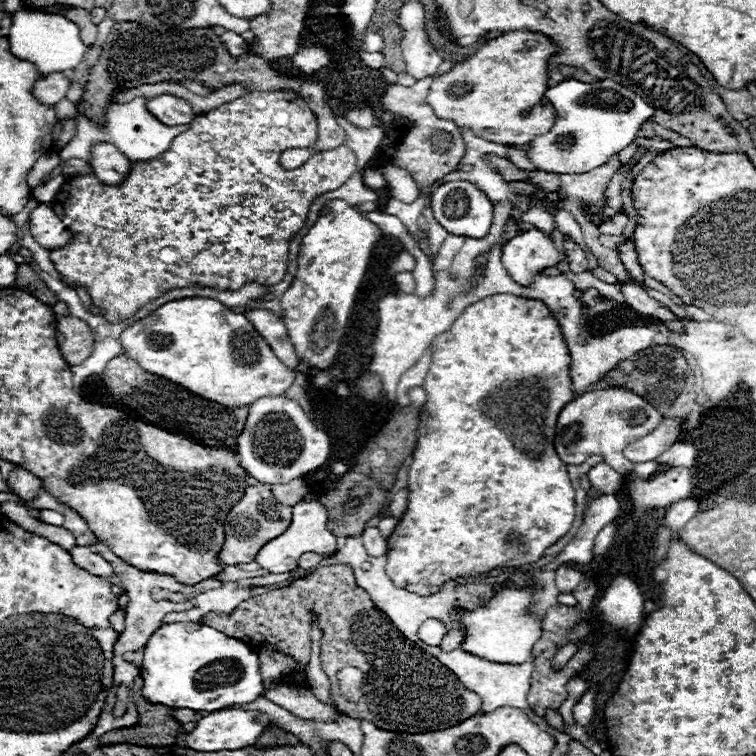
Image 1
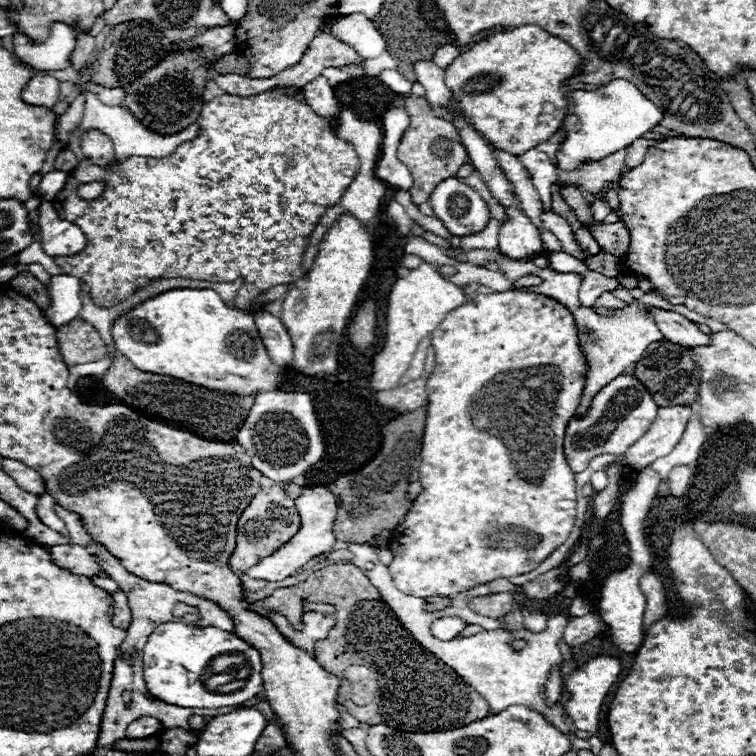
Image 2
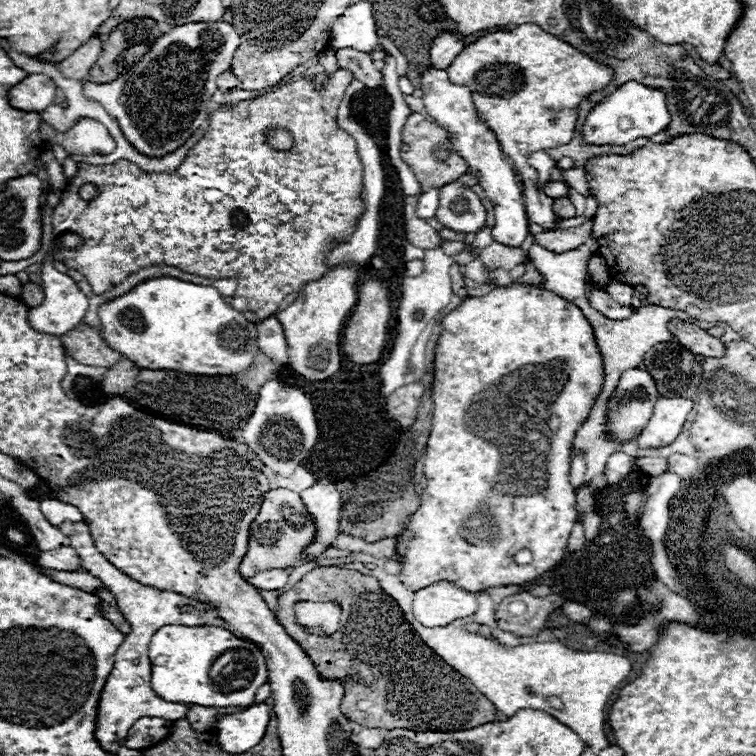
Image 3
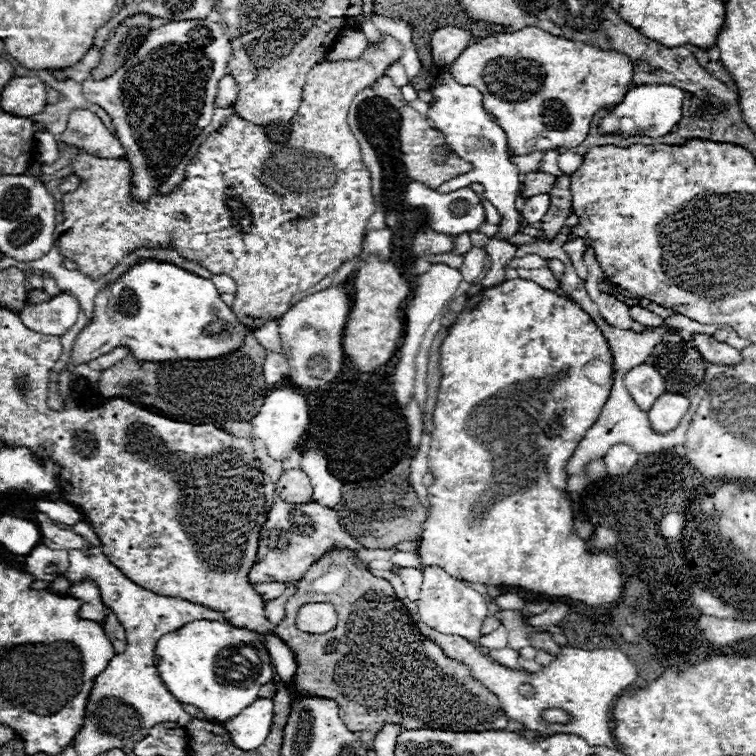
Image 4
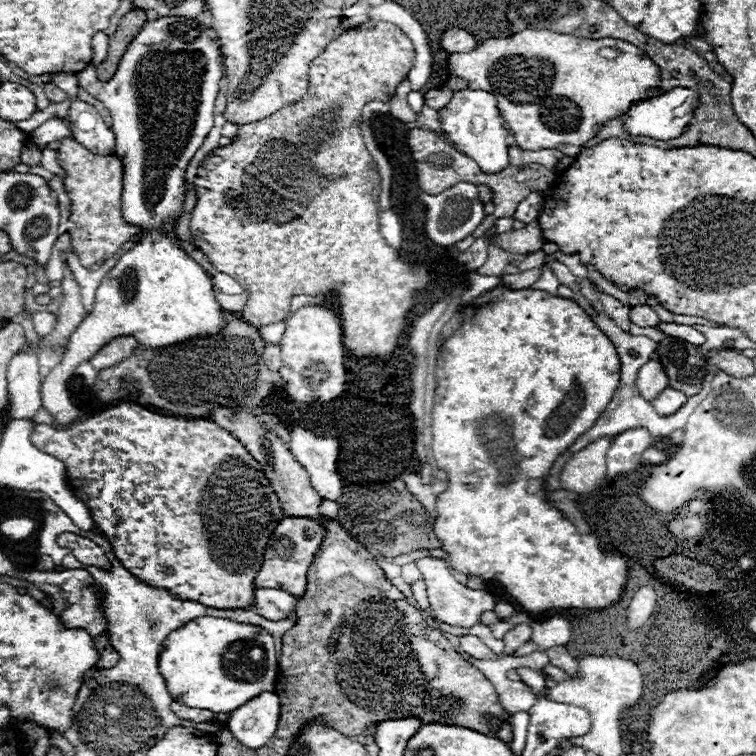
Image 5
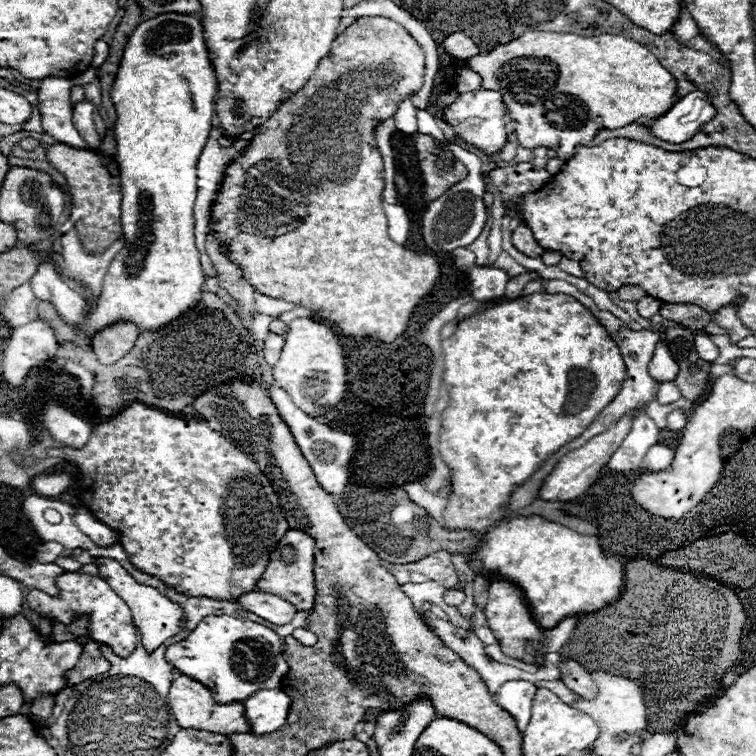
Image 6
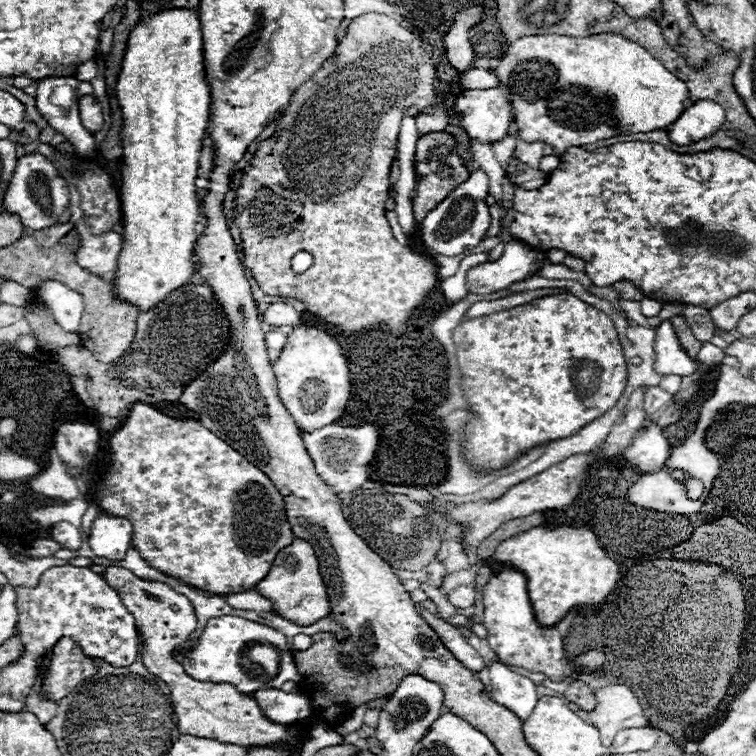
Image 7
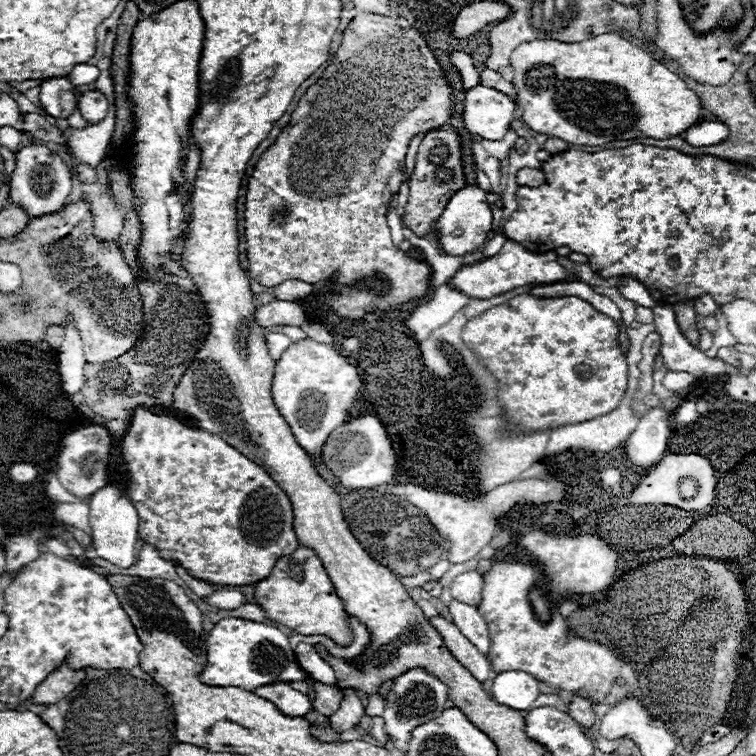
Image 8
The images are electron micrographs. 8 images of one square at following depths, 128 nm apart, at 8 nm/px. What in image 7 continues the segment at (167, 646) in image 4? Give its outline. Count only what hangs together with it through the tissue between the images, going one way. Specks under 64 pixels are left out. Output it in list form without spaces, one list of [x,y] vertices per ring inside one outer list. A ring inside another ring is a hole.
[[[218,616],[218,618],[210,618],[206,622],[206,628],[202,630],[198,642],[194,644],[194,648],[190,652],[184,654],[182,666],[186,670],[188,676],[202,680],[202,682],[228,682],[232,686],[236,686],[238,692],[242,694],[252,694],[254,690],[262,690],[266,686],[282,686],[284,682],[292,680],[292,682],[300,682],[302,676],[298,674],[290,648],[286,644],[286,636],[266,624],[258,624],[240,616]],[[252,644],[272,644],[278,648],[280,654],[280,668],[278,674],[274,678],[266,676],[264,668],[252,660],[240,660],[242,652],[252,646]]]

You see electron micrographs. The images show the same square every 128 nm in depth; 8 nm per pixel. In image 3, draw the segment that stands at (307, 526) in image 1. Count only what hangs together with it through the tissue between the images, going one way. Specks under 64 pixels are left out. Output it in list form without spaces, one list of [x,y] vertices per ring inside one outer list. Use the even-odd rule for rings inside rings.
[[[318,480],[312,488],[306,488],[300,492],[302,504],[310,512],[310,518],[314,518],[316,534],[310,546],[302,552],[306,558],[314,560],[320,554],[328,550],[332,540],[338,536],[338,524],[340,524],[340,492],[336,490],[336,484],[330,480]],[[266,570],[266,572],[258,572],[252,578],[248,578],[248,582],[256,588],[264,588],[264,590],[278,590],[288,582],[288,570]]]

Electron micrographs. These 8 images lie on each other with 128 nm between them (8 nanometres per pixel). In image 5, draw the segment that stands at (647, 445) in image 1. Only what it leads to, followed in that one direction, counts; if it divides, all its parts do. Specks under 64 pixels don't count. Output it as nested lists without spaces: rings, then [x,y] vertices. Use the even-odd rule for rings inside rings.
[[[666,388],[658,398],[652,400],[654,410],[658,410],[658,414],[662,416],[674,414],[684,404],[686,404],[686,396],[680,390],[672,390],[672,388]]]

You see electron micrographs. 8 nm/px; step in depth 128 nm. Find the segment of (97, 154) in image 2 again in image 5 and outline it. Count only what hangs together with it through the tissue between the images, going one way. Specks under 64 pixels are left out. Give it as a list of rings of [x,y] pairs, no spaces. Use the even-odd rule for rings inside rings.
[[[74,100],[68,110],[68,126],[72,138],[100,156],[114,154],[116,138],[114,132],[104,124],[98,110],[90,104]]]

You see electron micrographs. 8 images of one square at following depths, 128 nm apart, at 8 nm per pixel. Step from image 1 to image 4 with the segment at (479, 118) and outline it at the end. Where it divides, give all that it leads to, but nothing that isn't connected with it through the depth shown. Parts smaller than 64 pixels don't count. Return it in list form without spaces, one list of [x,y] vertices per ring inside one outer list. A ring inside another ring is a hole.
[[[526,26],[512,34],[496,34],[470,44],[450,66],[456,82],[482,90],[482,104],[506,132],[510,154],[530,154],[542,150],[570,149],[578,146],[590,130],[592,114],[604,106],[618,104],[632,80],[632,64],[624,54],[604,52],[594,46],[552,36],[536,26]],[[536,194],[536,196],[530,196],[530,198],[526,200],[526,204],[522,206],[522,210],[520,210],[524,224],[542,222],[544,214],[548,212],[548,208],[550,208],[550,196],[548,196],[548,194]]]

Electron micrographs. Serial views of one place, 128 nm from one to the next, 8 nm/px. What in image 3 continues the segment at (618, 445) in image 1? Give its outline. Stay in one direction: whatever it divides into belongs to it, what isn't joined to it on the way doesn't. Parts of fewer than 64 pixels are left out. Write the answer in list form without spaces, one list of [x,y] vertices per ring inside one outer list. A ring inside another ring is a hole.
[[[638,368],[626,370],[620,376],[614,394],[610,396],[610,402],[606,404],[606,408],[608,408],[608,430],[610,430],[610,438],[614,438],[616,442],[626,442],[630,438],[640,436],[642,430],[646,428],[650,416],[652,416],[652,410],[654,410],[654,404],[656,404],[658,398],[660,396],[658,396],[654,378],[646,370],[638,370]],[[572,448],[572,458],[570,458],[570,464],[572,464],[572,470],[570,470],[570,482],[572,486],[580,486],[582,484],[582,478],[584,478],[584,472],[586,472],[586,458],[580,450]]]

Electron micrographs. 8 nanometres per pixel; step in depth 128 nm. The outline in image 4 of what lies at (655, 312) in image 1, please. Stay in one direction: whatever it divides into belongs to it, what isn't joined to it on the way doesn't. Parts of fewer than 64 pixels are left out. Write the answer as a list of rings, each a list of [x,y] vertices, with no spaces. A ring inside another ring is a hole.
[[[694,334],[690,344],[702,354],[702,358],[706,358],[706,362],[712,362],[712,364],[736,364],[736,362],[740,362],[740,352],[736,348],[728,346],[726,342],[718,342],[712,336]]]

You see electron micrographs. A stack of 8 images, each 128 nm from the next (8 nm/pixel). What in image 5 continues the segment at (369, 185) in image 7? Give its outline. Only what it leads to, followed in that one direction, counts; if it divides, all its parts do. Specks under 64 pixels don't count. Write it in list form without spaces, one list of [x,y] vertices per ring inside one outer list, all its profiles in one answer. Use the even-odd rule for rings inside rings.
[[[368,22],[356,30],[346,30],[344,34],[338,36],[338,40],[330,42],[326,50],[312,60],[310,66],[310,82],[308,82],[308,92],[306,96],[288,106],[278,110],[276,114],[252,122],[252,124],[242,124],[238,126],[238,136],[234,138],[232,144],[220,146],[214,152],[210,152],[198,166],[198,176],[194,180],[196,188],[196,206],[192,210],[192,222],[190,222],[190,232],[194,238],[194,244],[198,246],[200,252],[206,254],[206,258],[212,262],[216,270],[222,270],[230,274],[238,284],[250,294],[244,310],[238,314],[246,324],[250,326],[266,326],[270,322],[280,322],[286,320],[290,314],[290,300],[292,296],[298,294],[330,294],[338,302],[338,314],[342,320],[342,330],[344,330],[344,346],[358,358],[370,358],[370,360],[384,360],[388,354],[396,350],[398,338],[402,334],[402,328],[406,326],[406,314],[414,304],[414,294],[416,290],[424,290],[428,282],[432,280],[432,274],[424,266],[412,266],[408,260],[402,260],[380,236],[378,228],[378,196],[380,196],[380,176],[376,170],[376,164],[372,156],[368,154],[360,128],[358,128],[358,118],[360,110],[366,102],[370,100],[390,100],[390,94],[396,90],[398,82],[408,76],[408,70],[412,68],[414,62],[414,46],[408,40],[404,32],[400,32],[394,24],[386,22]],[[286,214],[302,214],[302,222],[292,222]]]

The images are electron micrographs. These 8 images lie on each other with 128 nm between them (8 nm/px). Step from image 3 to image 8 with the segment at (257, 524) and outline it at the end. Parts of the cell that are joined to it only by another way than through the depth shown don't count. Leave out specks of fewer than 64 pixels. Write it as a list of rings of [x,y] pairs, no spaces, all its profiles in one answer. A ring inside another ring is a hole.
[[[298,546],[292,554],[282,556],[270,576],[254,584],[254,600],[268,614],[270,620],[284,624],[298,634],[326,634],[342,646],[352,640],[352,630],[346,622],[342,600],[336,596],[326,568],[322,566],[320,558],[314,554],[312,548]]]

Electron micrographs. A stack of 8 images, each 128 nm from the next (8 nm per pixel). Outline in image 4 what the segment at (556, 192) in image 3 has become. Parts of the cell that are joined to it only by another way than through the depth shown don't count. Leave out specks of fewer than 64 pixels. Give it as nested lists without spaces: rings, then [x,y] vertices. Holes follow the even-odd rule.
[[[536,172],[536,174],[528,174],[526,182],[524,182],[524,196],[534,196],[534,194],[548,194],[556,184],[556,176],[552,174],[544,174],[544,172]]]

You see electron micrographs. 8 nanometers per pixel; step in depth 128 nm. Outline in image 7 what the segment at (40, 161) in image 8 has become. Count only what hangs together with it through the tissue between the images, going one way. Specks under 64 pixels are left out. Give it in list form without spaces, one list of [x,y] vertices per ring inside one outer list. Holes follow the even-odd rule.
[[[26,154],[18,158],[16,170],[8,182],[8,190],[4,196],[4,208],[8,214],[18,214],[26,230],[44,230],[46,226],[54,226],[58,222],[58,216],[66,210],[68,200],[70,192],[66,180],[58,176],[58,170],[48,158],[40,154]]]

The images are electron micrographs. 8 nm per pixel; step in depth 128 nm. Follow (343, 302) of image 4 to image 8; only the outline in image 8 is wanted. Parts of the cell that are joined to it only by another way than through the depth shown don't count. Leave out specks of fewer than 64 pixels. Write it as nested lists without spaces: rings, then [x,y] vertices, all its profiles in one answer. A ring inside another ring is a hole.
[[[304,338],[292,342],[274,368],[274,384],[272,384],[272,400],[280,414],[292,428],[298,444],[310,454],[318,472],[324,480],[332,482],[332,474],[320,466],[316,452],[326,442],[330,430],[344,424],[348,418],[348,410],[356,400],[360,390],[360,376],[348,360],[336,352],[336,348],[326,346],[322,342],[314,342],[312,338]]]

